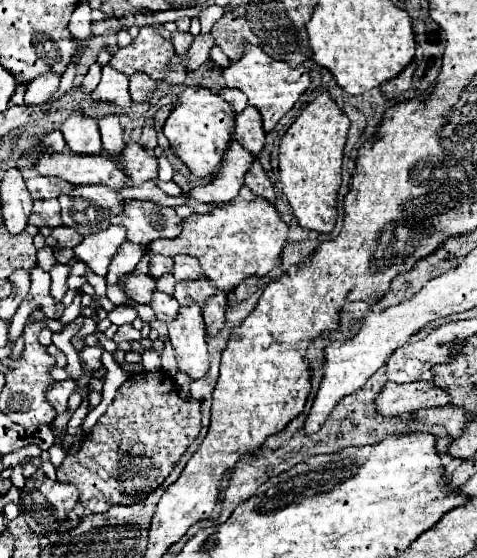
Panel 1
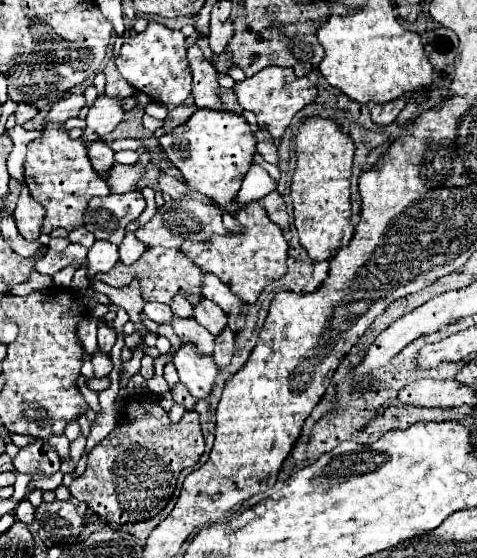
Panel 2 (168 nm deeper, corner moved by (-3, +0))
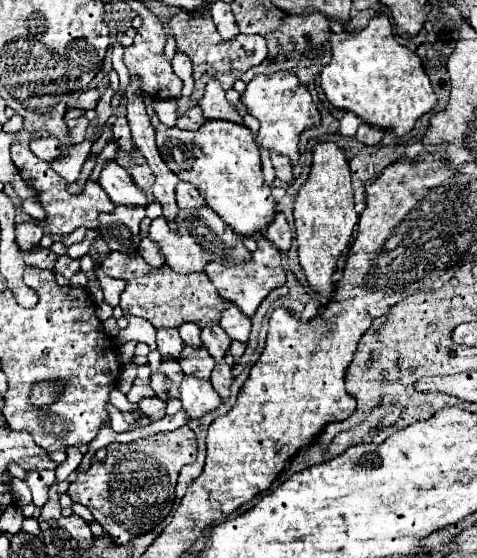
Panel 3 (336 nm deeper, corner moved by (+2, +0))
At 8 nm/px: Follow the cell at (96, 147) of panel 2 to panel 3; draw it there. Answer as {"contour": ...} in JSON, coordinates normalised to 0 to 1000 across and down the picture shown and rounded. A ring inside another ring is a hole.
{"contour":[[[243,289],[222,292],[210,317],[210,335],[226,346],[239,367],[281,367],[281,371],[306,371],[314,360],[306,346],[289,335],[281,335],[277,317],[264,303],[256,303]]]}

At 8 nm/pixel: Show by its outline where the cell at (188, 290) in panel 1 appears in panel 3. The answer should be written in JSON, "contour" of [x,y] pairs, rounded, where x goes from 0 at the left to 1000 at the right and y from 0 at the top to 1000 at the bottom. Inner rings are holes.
{"contour":[[[461,582],[449,586],[428,586],[423,590],[423,611],[432,629],[453,643],[453,651],[465,647],[465,640],[474,640],[478,625],[482,625],[482,604],[470,597],[470,590]]]}

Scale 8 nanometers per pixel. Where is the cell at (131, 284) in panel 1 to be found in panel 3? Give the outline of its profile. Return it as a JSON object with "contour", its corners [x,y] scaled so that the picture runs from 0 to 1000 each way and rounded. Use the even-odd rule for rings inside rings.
{"contour":[[[335,590],[327,597],[327,608],[331,608],[331,629],[340,636],[340,647],[356,647],[356,643],[373,647],[386,625],[386,611],[369,590]]]}

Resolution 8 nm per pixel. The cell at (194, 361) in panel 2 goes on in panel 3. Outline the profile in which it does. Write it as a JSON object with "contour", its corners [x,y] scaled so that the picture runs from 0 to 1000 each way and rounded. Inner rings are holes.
{"contour":[[[386,676],[377,690],[377,719],[394,751],[419,751],[432,740],[457,733],[465,722],[444,686],[419,683],[411,676]]]}

